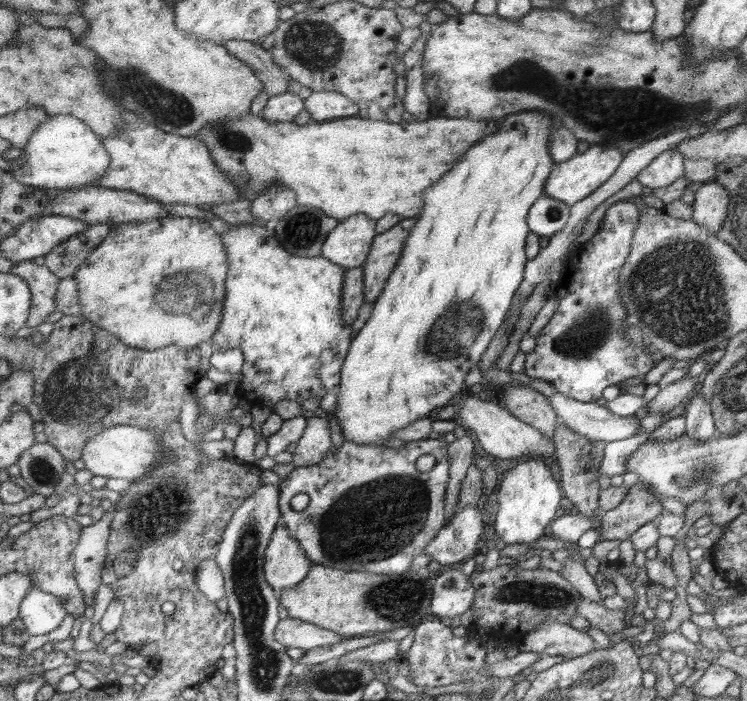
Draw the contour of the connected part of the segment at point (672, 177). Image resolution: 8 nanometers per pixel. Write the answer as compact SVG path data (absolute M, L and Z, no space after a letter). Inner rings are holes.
M676 147L662 152L652 163L638 174L636 180L652 190L674 185L685 175L685 158Z

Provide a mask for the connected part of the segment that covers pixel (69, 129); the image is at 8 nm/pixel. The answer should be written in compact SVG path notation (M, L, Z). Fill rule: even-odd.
M69 114L49 116L32 131L30 141L22 149L22 156L5 168L16 180L40 190L78 190L94 186L110 167L111 156L102 138L83 119Z

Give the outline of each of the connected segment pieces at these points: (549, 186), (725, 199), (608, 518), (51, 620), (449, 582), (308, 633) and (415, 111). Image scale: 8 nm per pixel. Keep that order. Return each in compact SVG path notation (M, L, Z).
M592 145L587 151L576 154L571 160L555 164L546 183L546 194L549 198L560 200L572 207L607 182L624 158L624 151L616 145Z
M714 180L704 183L694 194L693 222L706 227L712 234L718 236L724 228L724 223L730 212L730 194Z
M635 483L616 508L603 512L598 536L602 540L626 540L648 522L657 521L664 512L660 499L644 483Z
M34 585L22 599L20 618L30 636L46 635L58 628L69 614L61 600Z
M449 569L433 579L432 616L456 616L466 612L476 594L470 577L460 569Z
M287 617L278 622L275 630L275 639L287 648L300 648L311 650L322 646L331 646L340 640L346 640L312 623Z
M417 64L406 74L406 93L404 108L418 121L430 118L430 103L424 86L424 70Z

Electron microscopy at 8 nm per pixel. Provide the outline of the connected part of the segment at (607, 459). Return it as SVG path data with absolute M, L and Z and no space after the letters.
M648 432L637 433L626 440L606 443L596 477L600 478L604 475L612 478L614 475L622 475L628 457L634 454L650 438L649 436Z

